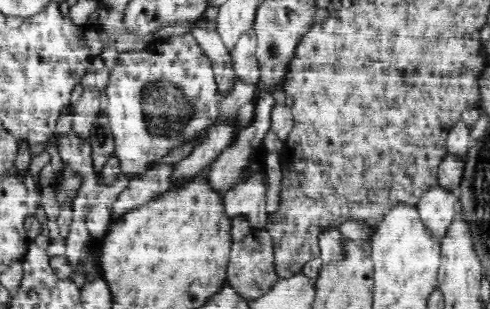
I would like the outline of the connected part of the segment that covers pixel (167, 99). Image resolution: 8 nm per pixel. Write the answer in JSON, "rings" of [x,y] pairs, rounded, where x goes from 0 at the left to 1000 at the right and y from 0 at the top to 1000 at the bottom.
{"rings":[[[392,104],[318,129],[294,162],[247,172],[245,220],[222,233],[214,298],[220,317],[218,375],[235,463],[233,498],[245,528],[245,566],[263,586],[294,570],[314,531],[335,518],[359,479],[404,443],[412,414],[441,382],[445,330],[455,324],[445,301],[429,184]]]}

